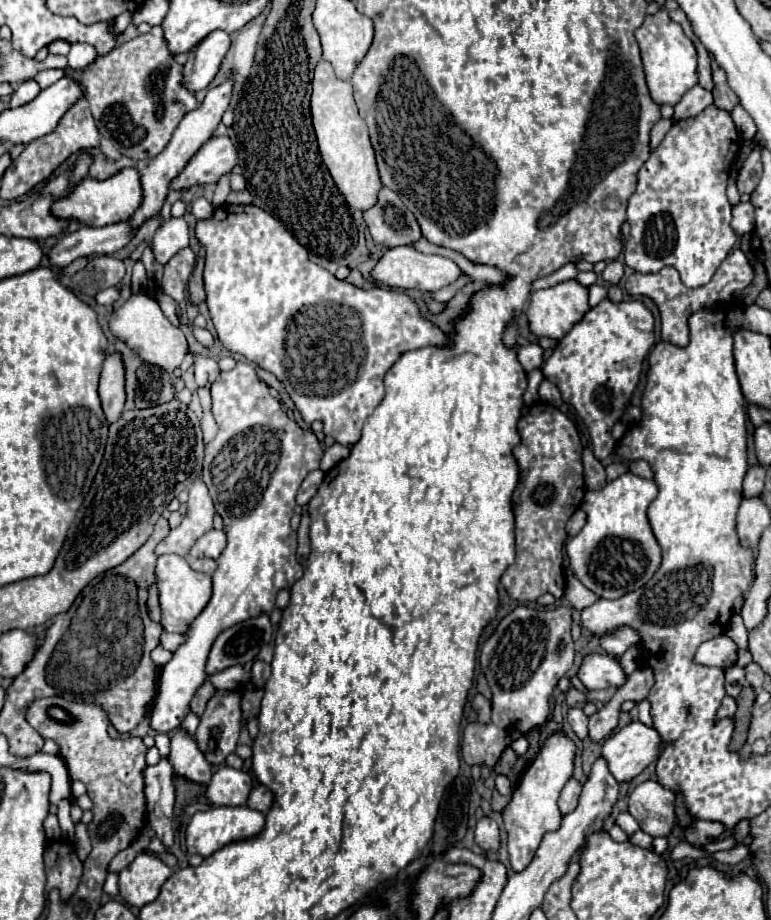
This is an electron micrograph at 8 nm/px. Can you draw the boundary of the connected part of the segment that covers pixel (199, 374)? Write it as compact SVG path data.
M202 354L194 356L194 376L196 376L196 384L202 386L210 386L214 382L214 378L218 378L220 368L218 362L214 358L206 358Z

